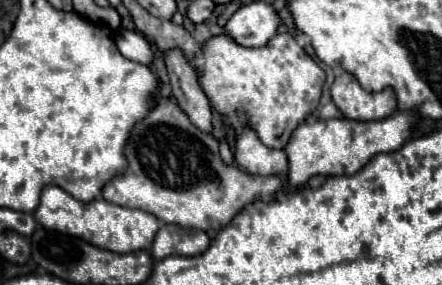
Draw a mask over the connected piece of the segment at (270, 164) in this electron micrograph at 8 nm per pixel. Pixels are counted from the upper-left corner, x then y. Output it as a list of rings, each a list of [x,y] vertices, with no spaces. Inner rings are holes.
[[[251,129],[235,139],[235,161],[251,175],[285,175],[289,169],[287,155],[281,149],[265,147]]]

